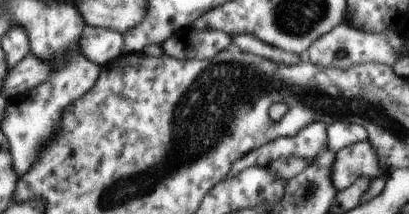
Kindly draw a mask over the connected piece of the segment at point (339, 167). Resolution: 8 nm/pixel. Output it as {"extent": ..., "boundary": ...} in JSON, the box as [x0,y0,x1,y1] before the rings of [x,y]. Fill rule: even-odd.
{"extent":[331,140,386,191],"boundary":[[[368,140],[336,152],[332,169],[331,180],[338,191],[351,186],[358,178],[371,180],[386,175],[384,170],[381,170],[377,154]]]}

